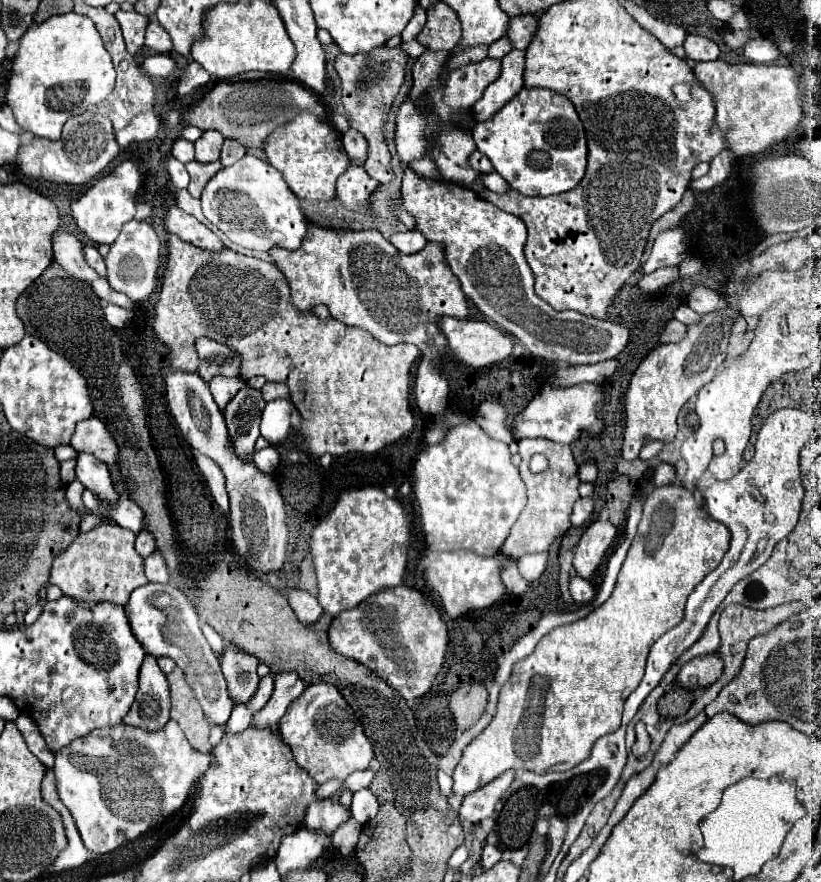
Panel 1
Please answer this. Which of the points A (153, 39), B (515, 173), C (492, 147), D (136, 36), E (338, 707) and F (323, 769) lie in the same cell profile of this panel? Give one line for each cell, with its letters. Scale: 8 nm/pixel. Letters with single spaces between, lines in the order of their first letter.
A
B C
D
E F

